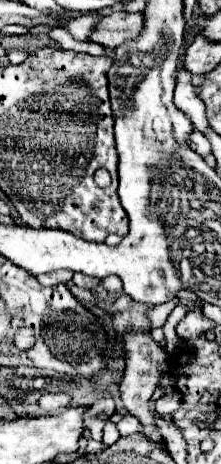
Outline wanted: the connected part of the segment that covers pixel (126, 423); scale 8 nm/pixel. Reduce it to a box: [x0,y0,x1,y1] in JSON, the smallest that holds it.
[117,414,139,436]

